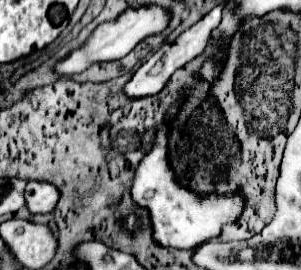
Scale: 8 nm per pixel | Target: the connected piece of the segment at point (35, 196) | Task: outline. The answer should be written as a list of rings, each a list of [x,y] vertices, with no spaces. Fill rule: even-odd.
[[[29,182],[25,188],[25,206],[31,214],[47,214],[55,208],[59,190],[47,182]]]

